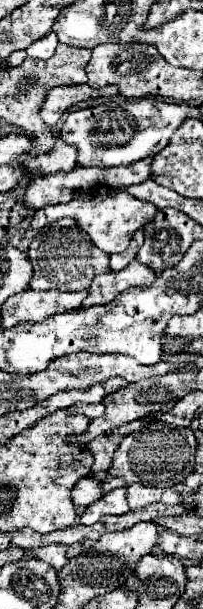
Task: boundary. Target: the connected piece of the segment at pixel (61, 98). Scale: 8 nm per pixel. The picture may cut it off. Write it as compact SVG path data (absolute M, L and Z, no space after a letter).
M83 83L83 85L53 87L53 89L47 93L47 97L45 97L43 105L41 105L39 115L41 115L41 119L43 119L49 127L53 127L53 125L59 121L61 113L67 111L73 103L85 101L85 99L89 99L89 97L101 97L101 95L117 95L117 91L115 91L115 87L91 89L87 83Z

